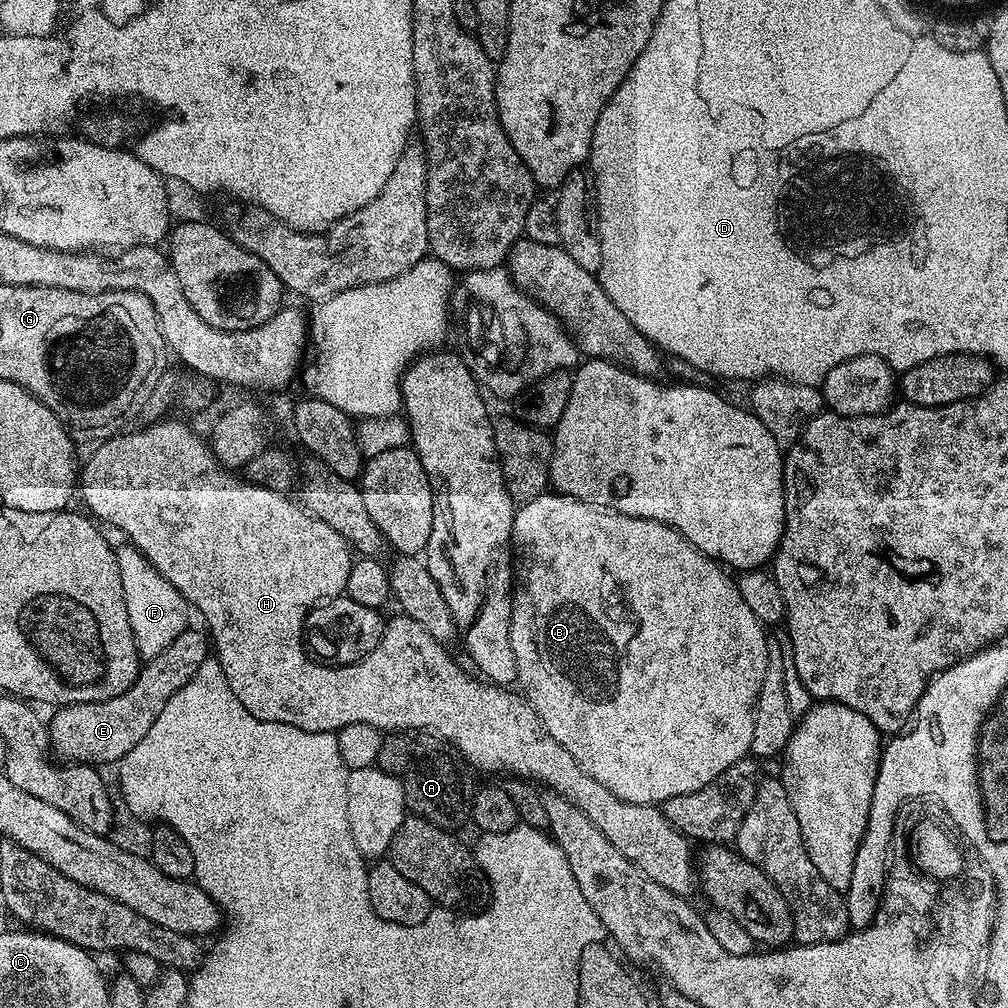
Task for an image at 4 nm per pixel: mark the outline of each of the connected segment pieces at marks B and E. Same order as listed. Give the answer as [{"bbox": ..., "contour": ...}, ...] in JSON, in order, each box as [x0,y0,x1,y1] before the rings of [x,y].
[{"bbox":[510,490,770,805],"contour":[[[549,490],[530,502],[519,505],[512,527],[514,587],[510,618],[510,647],[514,650],[516,679],[523,695],[546,726],[550,738],[558,742],[610,794],[635,804],[663,805],[665,800],[702,790],[734,762],[752,751],[756,700],[766,678],[770,640],[764,637],[765,625],[746,606],[736,581],[717,561],[702,554],[680,532],[657,520],[627,516],[607,506],[589,504]]]},{"bbox":[47,630,210,766],"contour":[[[187,630],[180,633],[166,650],[141,667],[130,690],[102,702],[57,707],[52,720],[47,721],[51,751],[61,761],[93,766],[115,765],[123,756],[130,754],[130,750],[134,750],[134,746],[146,738],[150,726],[154,726],[154,718],[162,714],[162,706],[166,706],[177,690],[186,686],[194,674],[198,674],[202,662],[209,660],[210,640],[203,631],[200,632]]]}]

